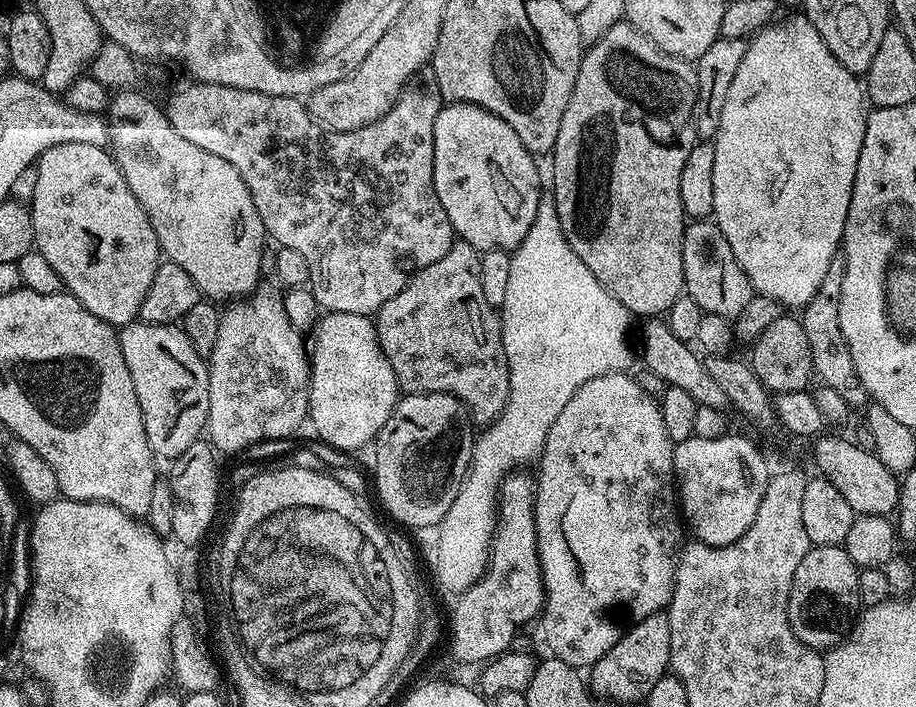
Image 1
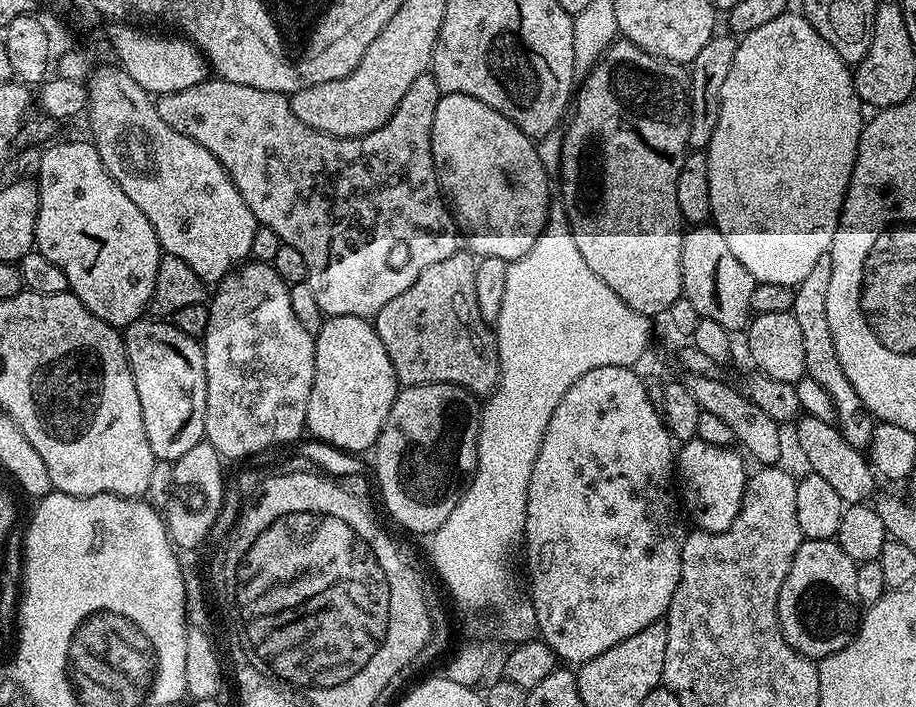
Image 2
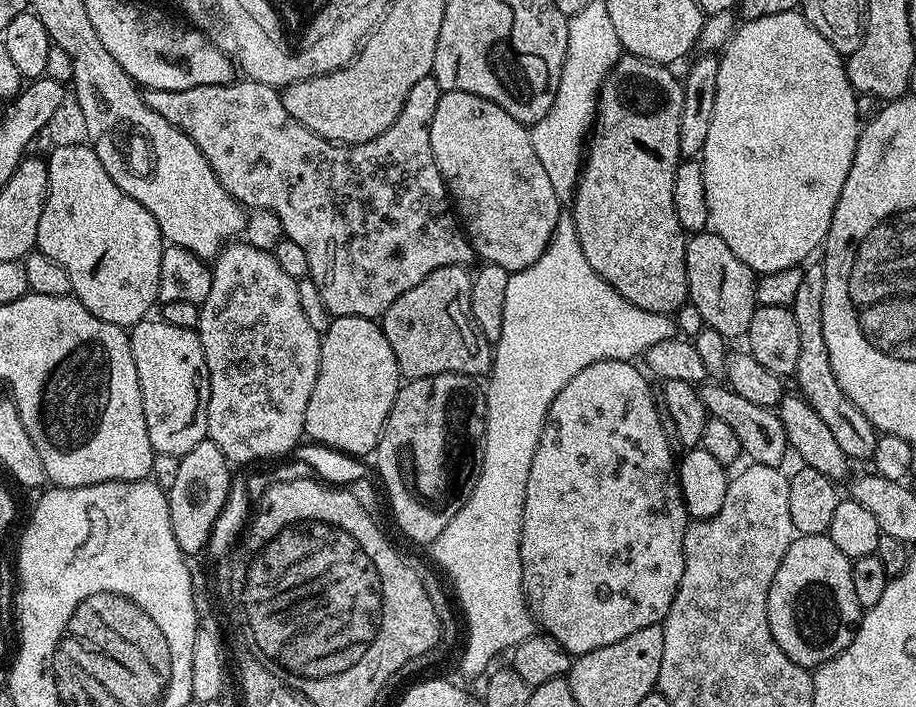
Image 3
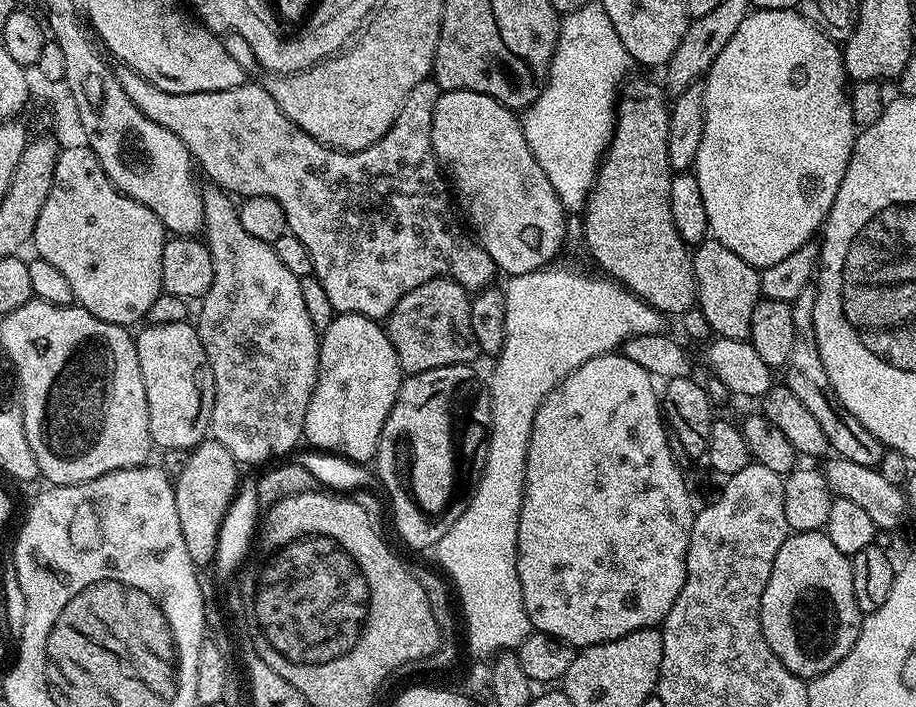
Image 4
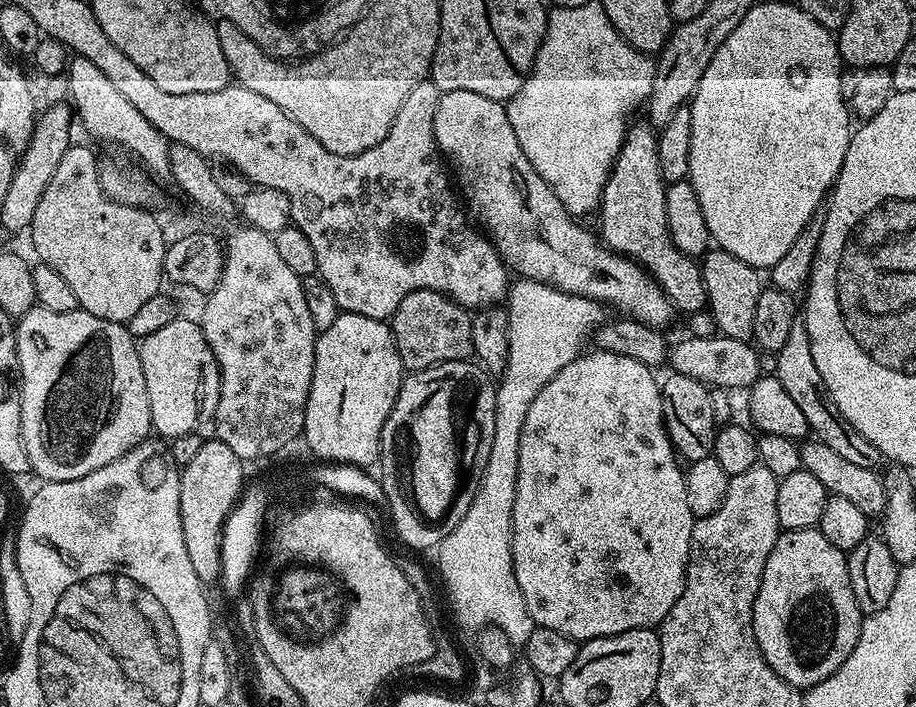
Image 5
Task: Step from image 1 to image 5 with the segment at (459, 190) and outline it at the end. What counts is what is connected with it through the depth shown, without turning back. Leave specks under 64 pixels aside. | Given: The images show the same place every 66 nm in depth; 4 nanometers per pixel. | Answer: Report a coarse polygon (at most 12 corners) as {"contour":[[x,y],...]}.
{"contour":[[443,93],[436,147],[517,277],[648,328],[649,269],[564,209],[501,101]]}

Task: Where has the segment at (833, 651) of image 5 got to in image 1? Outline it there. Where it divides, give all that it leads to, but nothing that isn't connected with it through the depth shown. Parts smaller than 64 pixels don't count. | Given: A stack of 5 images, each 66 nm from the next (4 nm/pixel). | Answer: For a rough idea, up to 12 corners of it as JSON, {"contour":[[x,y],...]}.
{"contour":[[841,545],[794,570],[790,626],[817,650],[844,643],[862,608]]}

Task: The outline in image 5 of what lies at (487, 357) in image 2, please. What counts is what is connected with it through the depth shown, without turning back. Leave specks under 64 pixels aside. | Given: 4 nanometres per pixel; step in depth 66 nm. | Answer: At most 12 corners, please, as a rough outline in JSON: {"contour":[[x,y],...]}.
{"contour":[[414,290],[390,318],[408,372],[473,355],[469,309]]}

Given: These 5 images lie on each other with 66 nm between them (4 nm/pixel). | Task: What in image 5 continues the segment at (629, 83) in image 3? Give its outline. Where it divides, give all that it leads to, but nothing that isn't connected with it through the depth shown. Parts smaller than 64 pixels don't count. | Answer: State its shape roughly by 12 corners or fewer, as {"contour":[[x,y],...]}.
{"contour":[[651,123],[631,125],[598,235],[649,269],[677,313],[703,312],[701,265],[670,242]]}

